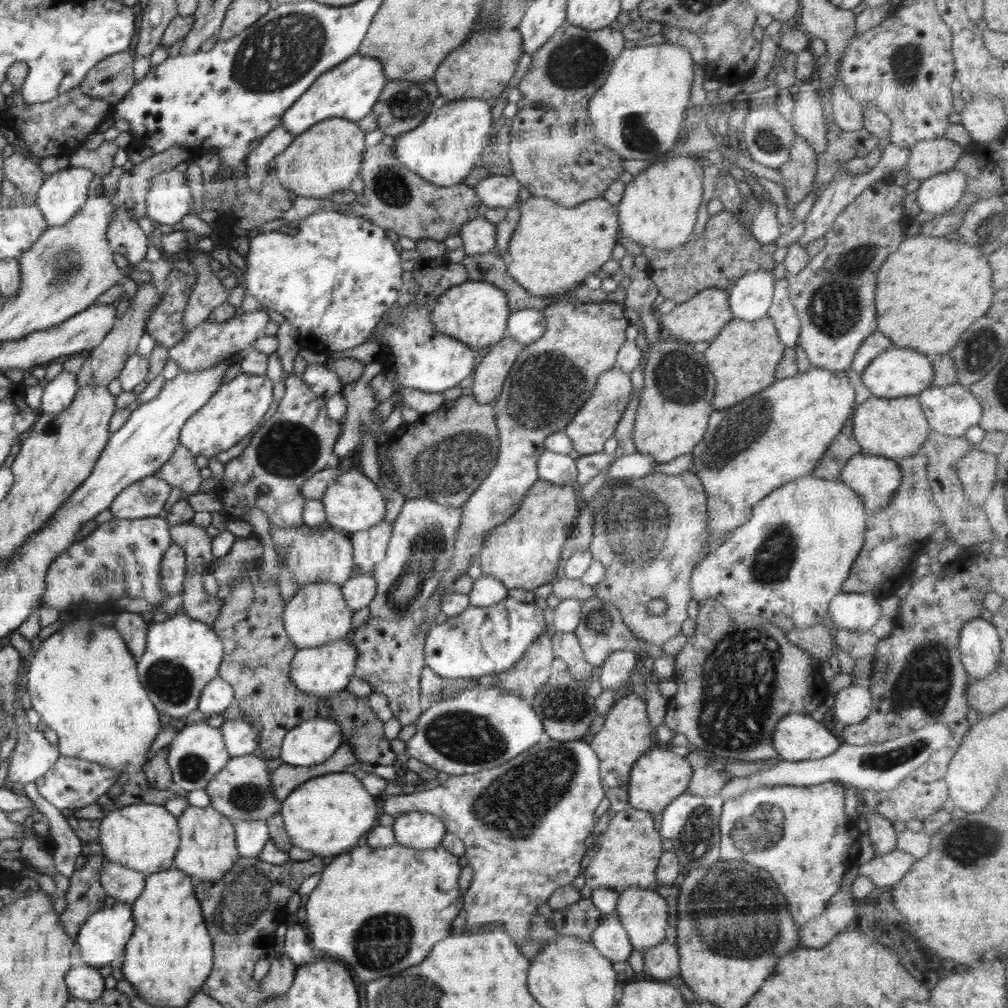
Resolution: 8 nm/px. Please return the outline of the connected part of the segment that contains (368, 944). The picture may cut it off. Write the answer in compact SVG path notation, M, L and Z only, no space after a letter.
M364 842L346 853L328 859L320 882L307 897L307 903L305 904L308 928L312 933L310 935L311 945L316 950L324 950L330 956L344 958L352 966L352 971L356 972L360 976L360 980L364 980L364 982L376 980L380 976L392 976L392 974L398 974L398 972L410 968L412 964L414 966L420 964L428 956L428 953L436 943L451 936L450 930L452 923L462 910L464 899L458 886L459 875L461 874L458 859L458 855L446 850L441 844L433 849L418 850L402 846L402 843L394 843L392 846L387 847L371 847Z

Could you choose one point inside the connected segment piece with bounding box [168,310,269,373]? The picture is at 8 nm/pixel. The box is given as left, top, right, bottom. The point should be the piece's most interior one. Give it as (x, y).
(208, 344)

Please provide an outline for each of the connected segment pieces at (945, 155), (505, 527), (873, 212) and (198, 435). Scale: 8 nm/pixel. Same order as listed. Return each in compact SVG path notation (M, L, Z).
M943 137L918 142L909 149L905 169L912 179L926 180L935 174L954 169L963 156L964 148Z
M538 479L528 489L525 499L516 512L506 522L495 526L485 534L483 547L478 552L482 574L496 577L507 589L523 588L533 591L538 586L553 583L561 573L562 549L566 539L572 534L575 518L579 514L578 497L572 485L557 485Z
M878 181L863 190L836 218L832 228L823 236L824 248L796 275L788 275L788 292L800 319L800 346L812 364L830 371L846 371L850 368L858 348L870 334L876 332L876 272L882 262L898 248L905 238L904 230L912 218L902 207L905 196L901 182Z
M242 373L224 383L214 396L184 423L179 442L195 457L212 456L236 446L257 428L273 402L273 382L265 375Z

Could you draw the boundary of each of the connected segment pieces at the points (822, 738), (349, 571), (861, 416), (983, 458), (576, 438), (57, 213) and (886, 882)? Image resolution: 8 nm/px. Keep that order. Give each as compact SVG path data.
M802 713L782 718L772 738L774 750L790 762L824 758L841 744L838 734L829 731L822 722Z
M295 524L295 526L271 526L271 535L273 543L275 544L275 550L277 553L277 546L288 549L286 553L286 567L281 568L290 569L294 575L295 581L299 584L299 588L310 583L329 582L337 585L344 584L350 577L356 573L356 566L353 561L354 547L347 533L341 530L335 530L334 528L325 526L325 531L322 533L313 533L316 528L307 527L303 524Z
M916 395L898 398L870 397L854 409L852 434L864 453L897 461L917 455L932 429Z
M974 448L957 462L957 475L970 502L984 505L996 480L997 455Z
M610 368L608 372L600 374L596 381L593 394L586 400L581 410L563 430L572 441L573 449L580 455L594 454L604 450L606 442L613 436L616 425L633 397L633 387L630 375L624 374L620 368Z
M72 167L56 171L44 179L38 190L38 206L49 227L65 225L76 216L89 198L94 171Z
M900 849L883 855L875 855L870 861L858 866L859 874L868 876L877 886L893 886L914 866L915 856Z

